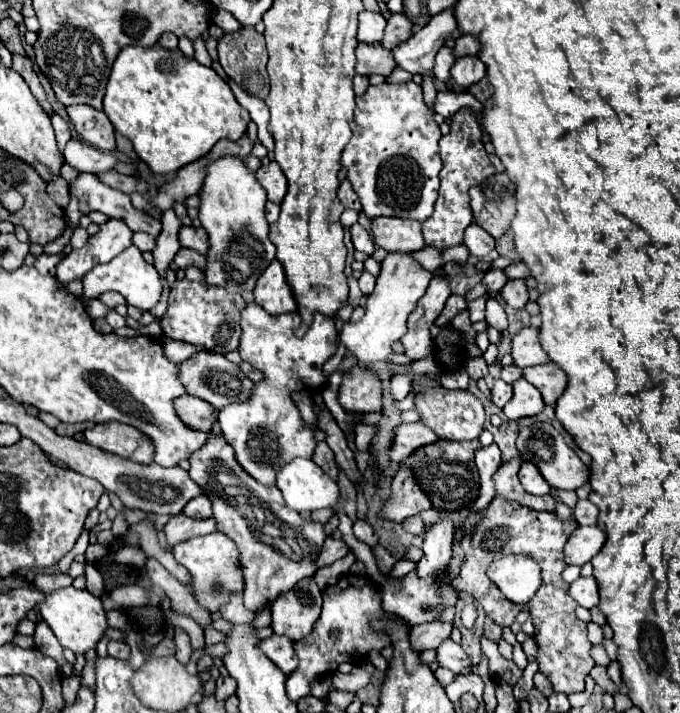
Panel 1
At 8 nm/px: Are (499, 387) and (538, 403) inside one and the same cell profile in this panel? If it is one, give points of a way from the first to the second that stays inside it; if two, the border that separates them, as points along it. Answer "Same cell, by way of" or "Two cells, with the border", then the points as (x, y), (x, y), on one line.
Two cells, with the border (501, 409), (504, 408), (504, 406), (512, 399), (512, 396), (514, 395), (512, 385)

